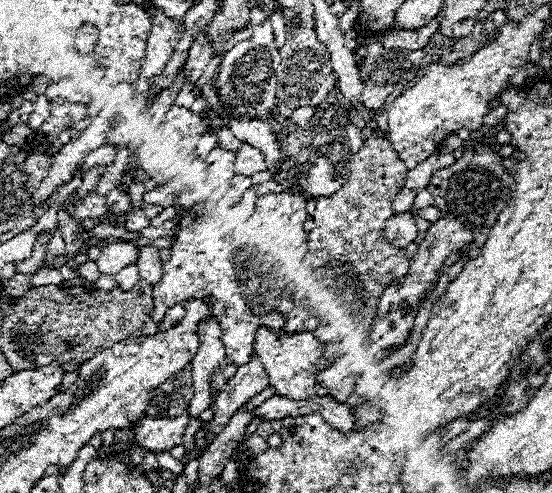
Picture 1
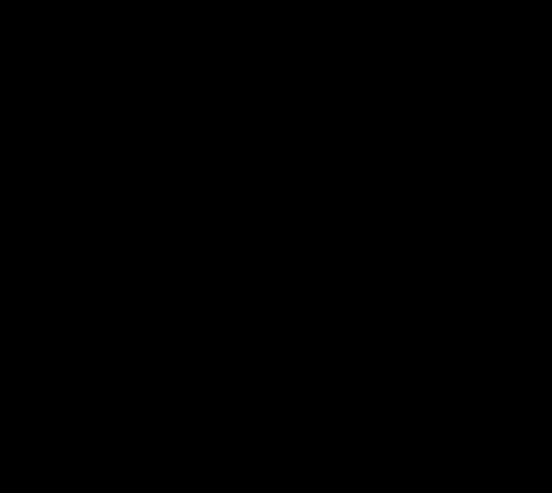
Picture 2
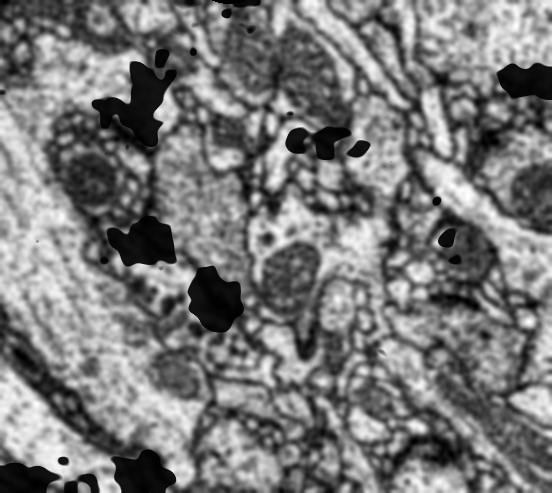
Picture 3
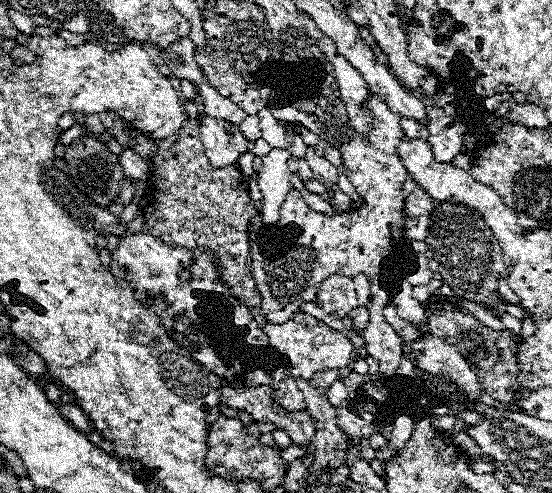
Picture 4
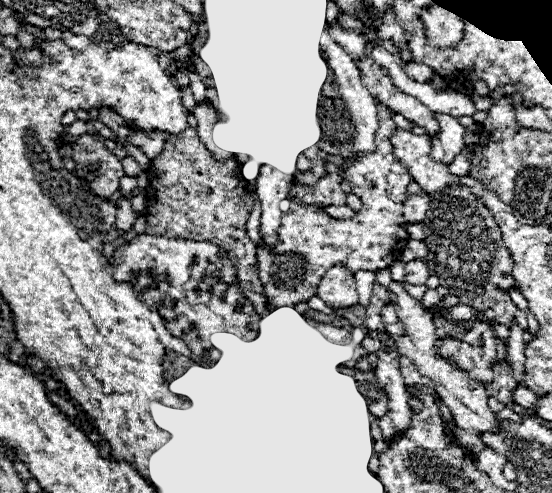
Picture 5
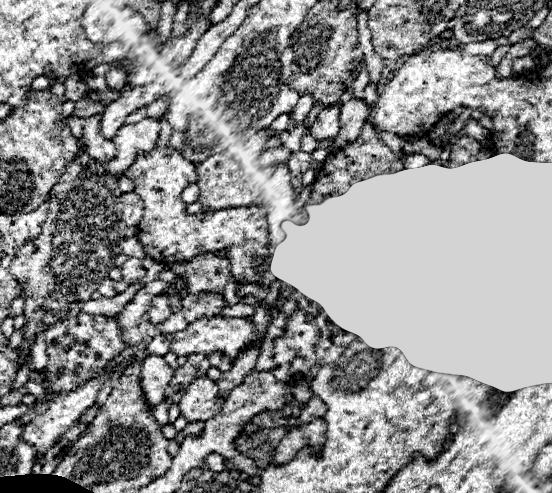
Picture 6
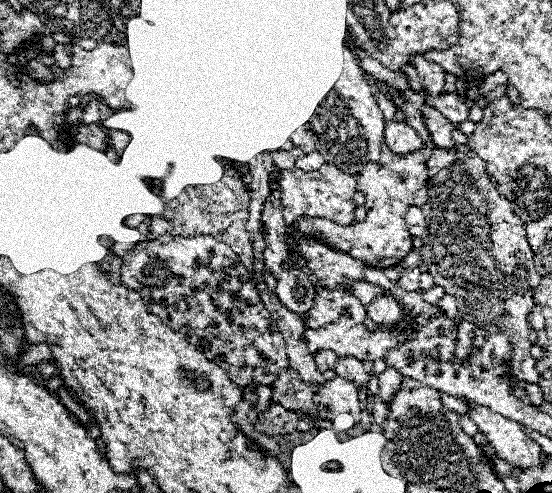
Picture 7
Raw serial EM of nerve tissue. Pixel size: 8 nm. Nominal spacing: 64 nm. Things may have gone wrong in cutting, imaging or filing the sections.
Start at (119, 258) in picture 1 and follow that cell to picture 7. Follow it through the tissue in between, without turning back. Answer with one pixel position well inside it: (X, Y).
(409, 279)

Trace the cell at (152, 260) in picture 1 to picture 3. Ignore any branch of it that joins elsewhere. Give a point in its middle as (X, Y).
(399, 287)

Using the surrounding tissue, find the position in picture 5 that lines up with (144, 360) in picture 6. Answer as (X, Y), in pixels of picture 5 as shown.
(402, 366)

